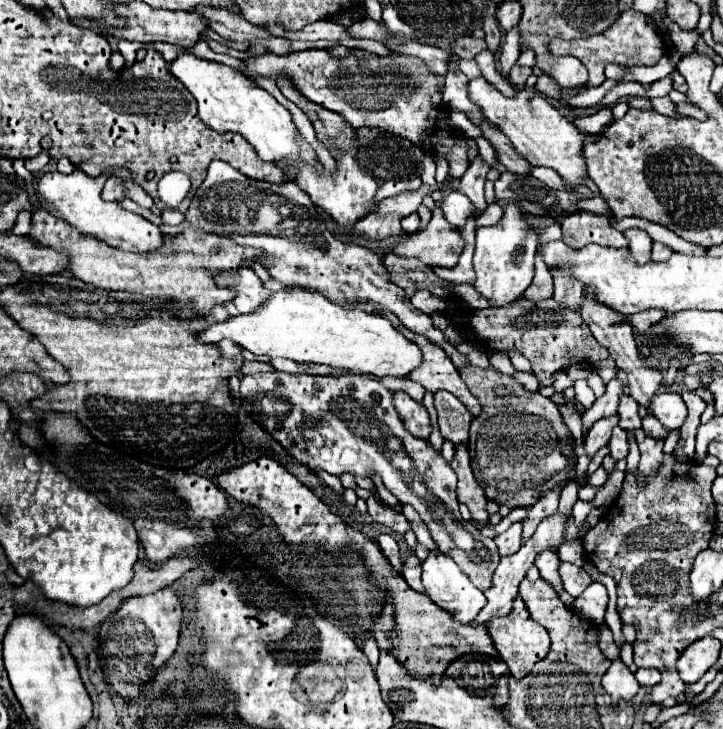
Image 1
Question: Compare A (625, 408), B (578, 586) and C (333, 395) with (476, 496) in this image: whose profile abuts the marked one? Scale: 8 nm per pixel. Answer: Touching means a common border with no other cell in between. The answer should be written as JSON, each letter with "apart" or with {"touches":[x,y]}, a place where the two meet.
{"A":"apart","B":"apart","C":{"touches":[456,482]}}

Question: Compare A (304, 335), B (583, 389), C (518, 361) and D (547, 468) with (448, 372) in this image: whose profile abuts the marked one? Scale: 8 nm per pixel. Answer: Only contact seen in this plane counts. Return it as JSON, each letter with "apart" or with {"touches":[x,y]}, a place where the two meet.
{"A":{"touches":[408,339]},"B":"apart","C":"apart","D":{"touches":[471,393]}}

